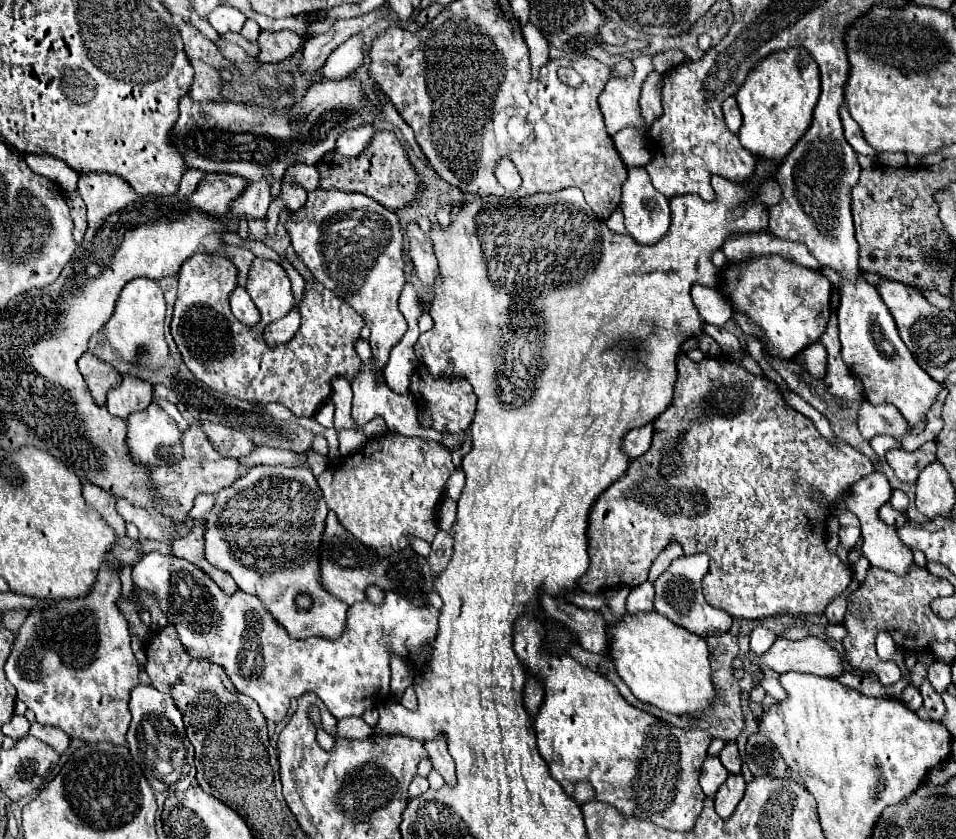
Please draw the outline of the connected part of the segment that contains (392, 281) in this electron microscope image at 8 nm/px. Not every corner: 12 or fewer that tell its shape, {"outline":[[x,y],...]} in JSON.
{"outline":[[315,189],[285,227],[313,277],[369,325],[383,371],[397,309],[397,215]]}

